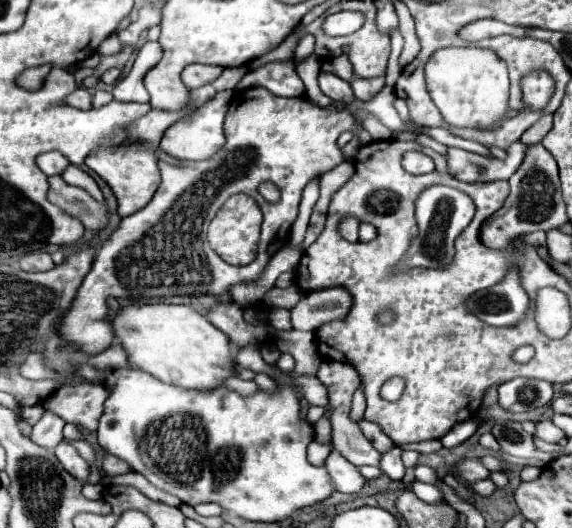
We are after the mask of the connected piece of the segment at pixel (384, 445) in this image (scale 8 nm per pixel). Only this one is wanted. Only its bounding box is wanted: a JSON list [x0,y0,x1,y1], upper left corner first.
[360,419,394,453]

